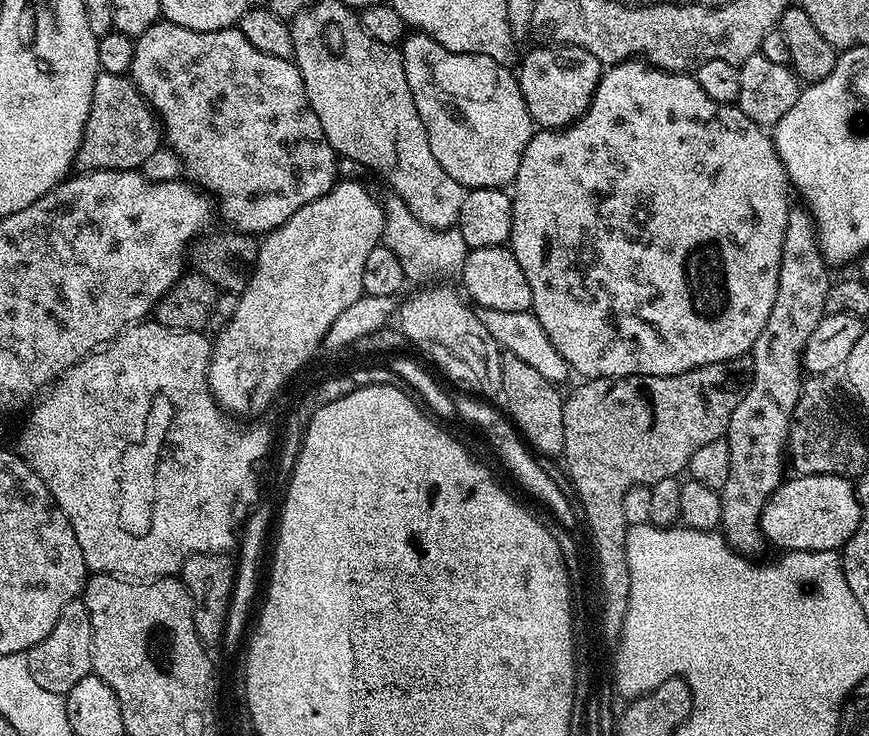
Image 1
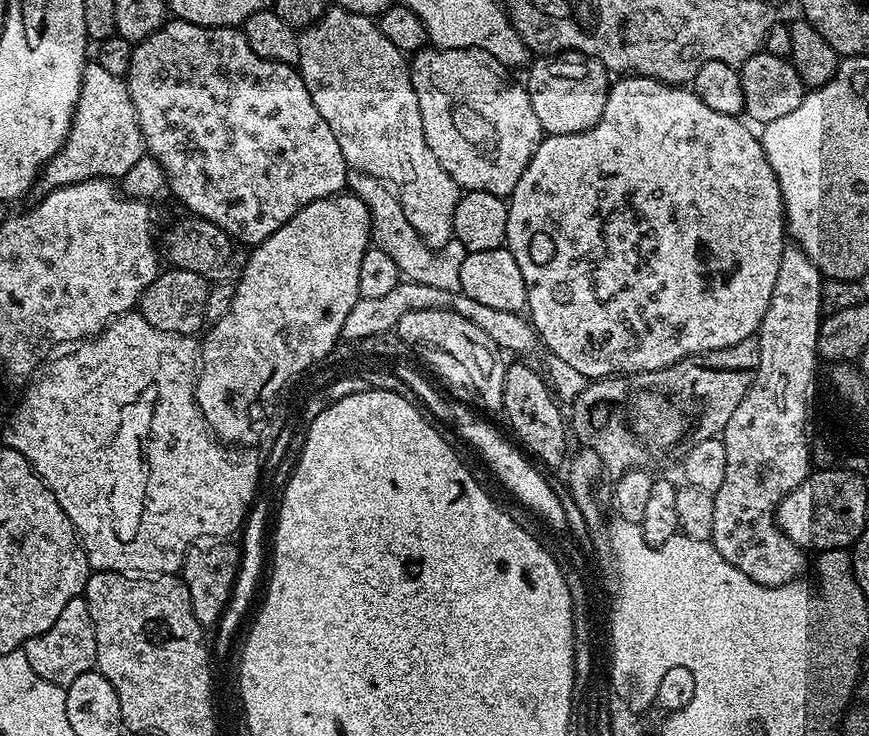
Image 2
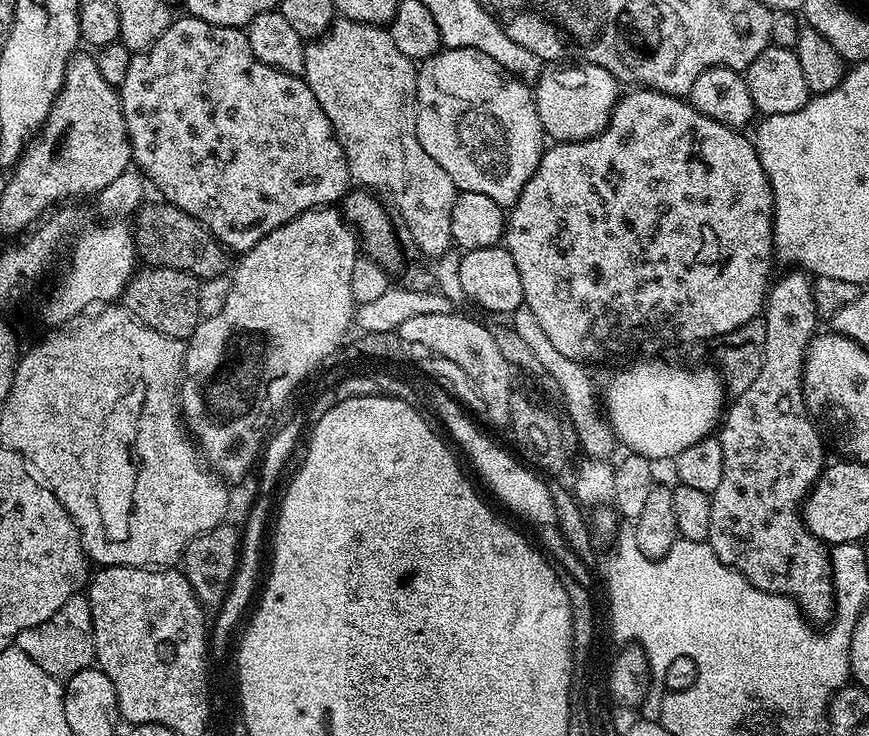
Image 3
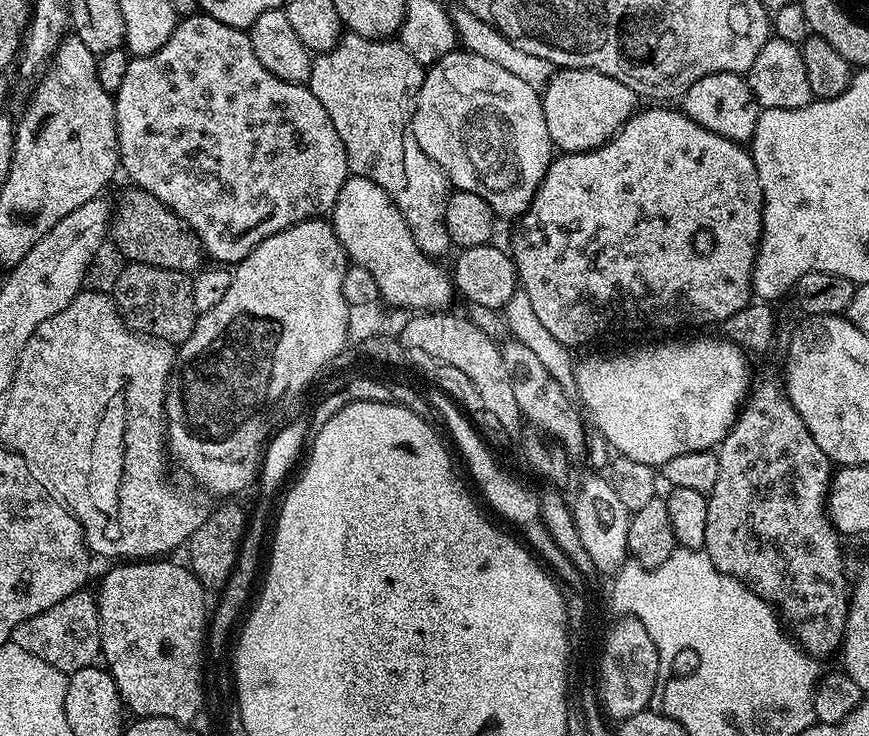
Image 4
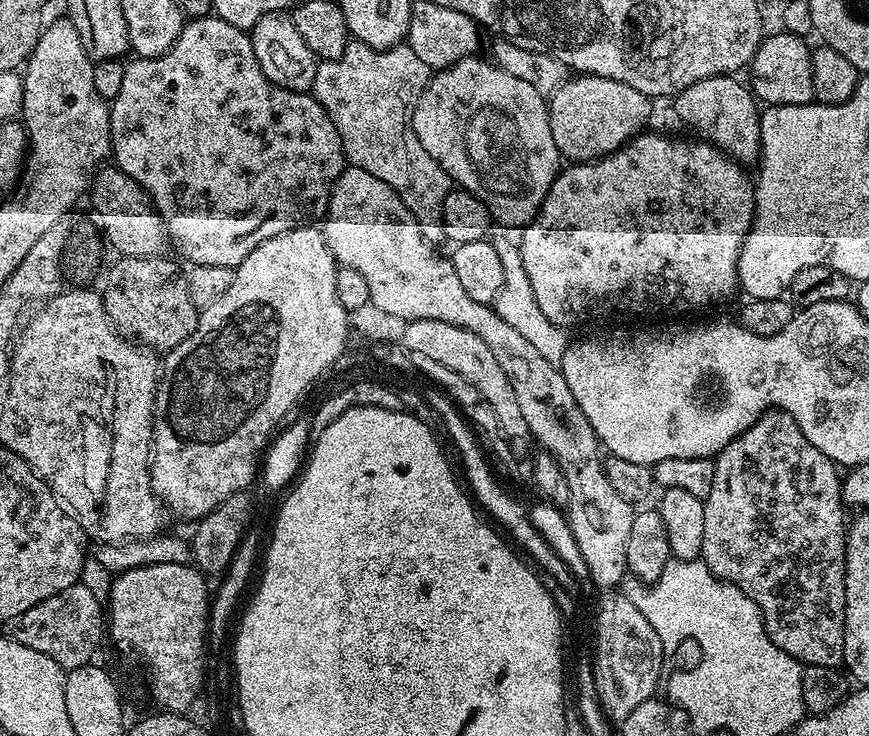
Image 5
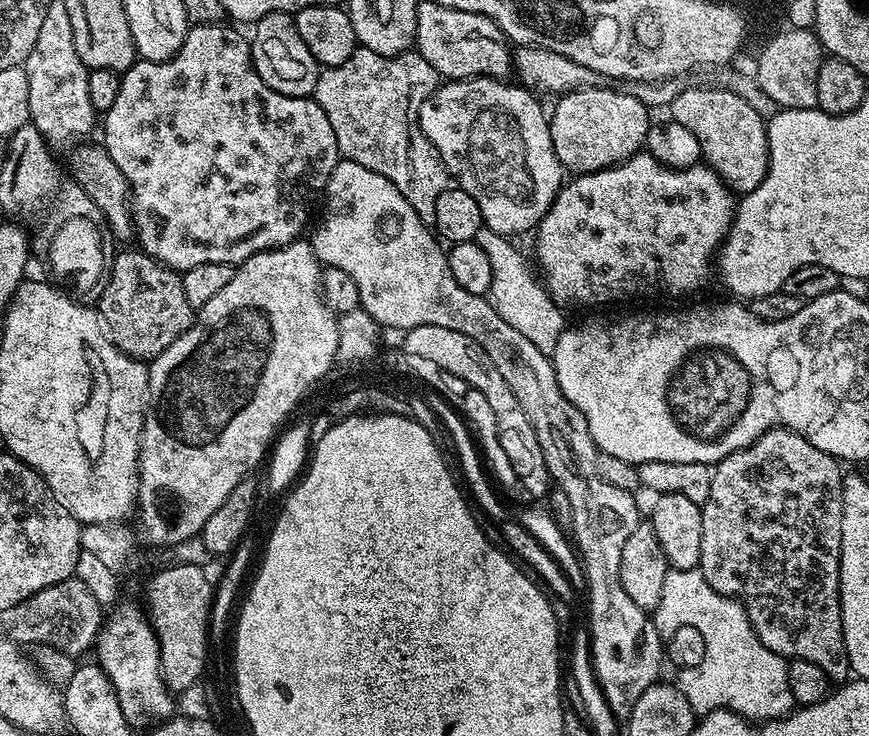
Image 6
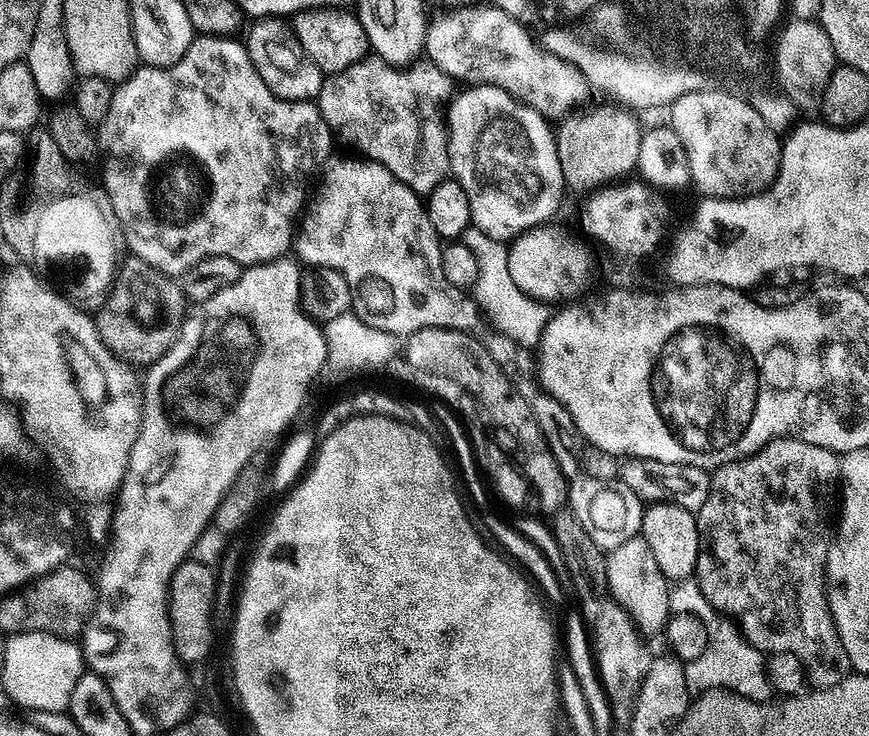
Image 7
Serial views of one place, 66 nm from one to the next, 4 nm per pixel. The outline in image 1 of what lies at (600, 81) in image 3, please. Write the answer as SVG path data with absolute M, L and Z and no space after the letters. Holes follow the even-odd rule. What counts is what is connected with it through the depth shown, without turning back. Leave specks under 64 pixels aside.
M551 46L552 48L532 48L519 61L520 72L518 68L518 79L520 81L520 89L522 90L522 98L526 102L526 110L530 110L530 118L533 125L539 126L541 129L565 128L568 124L582 115L590 106L590 102L594 98L594 90L598 86L602 75L602 65L598 58L594 58L594 54L590 54L581 48L571 46Z

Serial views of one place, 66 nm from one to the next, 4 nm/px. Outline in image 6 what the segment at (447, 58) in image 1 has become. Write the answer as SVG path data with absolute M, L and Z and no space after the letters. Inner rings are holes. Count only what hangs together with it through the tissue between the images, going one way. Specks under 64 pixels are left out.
M474 76L467 80L448 80L441 83L435 90L428 95L426 102L422 102L420 107L420 128L426 134L426 138L438 150L438 154L442 158L442 162L446 165L449 173L458 179L459 187L466 190L466 194L470 194L470 198L474 198L474 202L478 202L478 206L482 210L482 218L484 219L484 227L494 230L498 234L509 238L516 238L519 232L531 233L539 224L542 217L550 210L550 206L554 202L554 198L560 193L560 189L566 180L564 167L558 162L558 154L554 154L554 142L550 142L550 130L548 129L549 117L546 115L546 108L535 100L533 93L529 89L521 86L519 83L504 84L503 79L493 78L491 76Z

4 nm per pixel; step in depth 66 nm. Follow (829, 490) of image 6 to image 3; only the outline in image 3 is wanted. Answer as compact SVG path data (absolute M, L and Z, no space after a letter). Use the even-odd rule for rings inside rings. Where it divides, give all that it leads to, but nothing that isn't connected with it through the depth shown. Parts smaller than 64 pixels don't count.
M788 270L780 281L773 283L766 293L766 299L762 309L762 319L766 326L766 350L764 351L764 361L762 370L758 370L758 378L750 382L750 386L745 392L735 397L731 401L732 409L725 411L722 416L722 423L718 428L718 439L722 446L722 482L718 482L718 490L714 490L710 495L712 505L710 506L710 534L707 538L707 544L712 547L714 554L726 566L730 566L735 572L741 572L758 590L766 590L770 594L778 594L790 598L800 607L813 625L824 626L831 621L832 613L836 610L836 591L832 585L832 557L829 549L814 534L810 534L808 527L804 525L802 515L802 505L805 497L811 492L812 487L816 485L816 479L826 467L824 460L824 448L820 445L820 436L816 433L817 425L808 410L804 406L804 355L808 349L808 343L812 340L814 333L817 331L816 323L818 317L816 307L814 306L814 294L812 293L812 280L809 279L803 271Z

